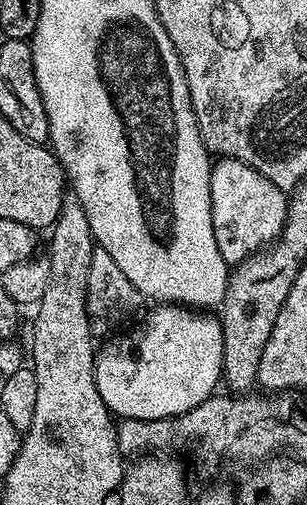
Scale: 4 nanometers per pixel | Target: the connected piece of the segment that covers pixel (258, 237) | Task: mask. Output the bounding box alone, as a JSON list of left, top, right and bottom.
[211,159,288,266]

